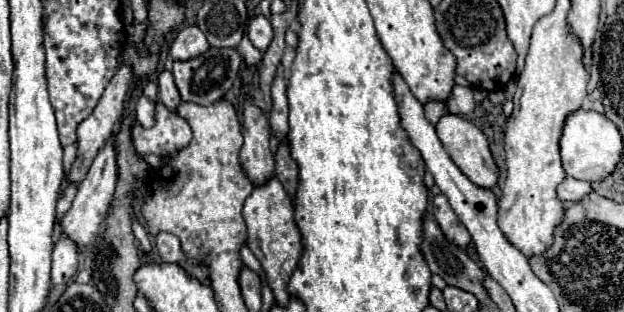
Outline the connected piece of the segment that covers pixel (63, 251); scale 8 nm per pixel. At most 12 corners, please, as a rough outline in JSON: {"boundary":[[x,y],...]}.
{"boundary":[[60,234],[52,252],[52,284],[68,284],[78,268],[78,246]]}

